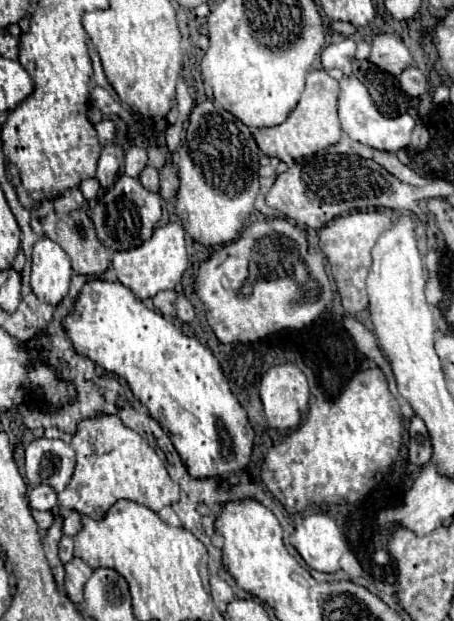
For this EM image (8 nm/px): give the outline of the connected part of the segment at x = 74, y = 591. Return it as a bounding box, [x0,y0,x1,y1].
[65,557,93,605]

